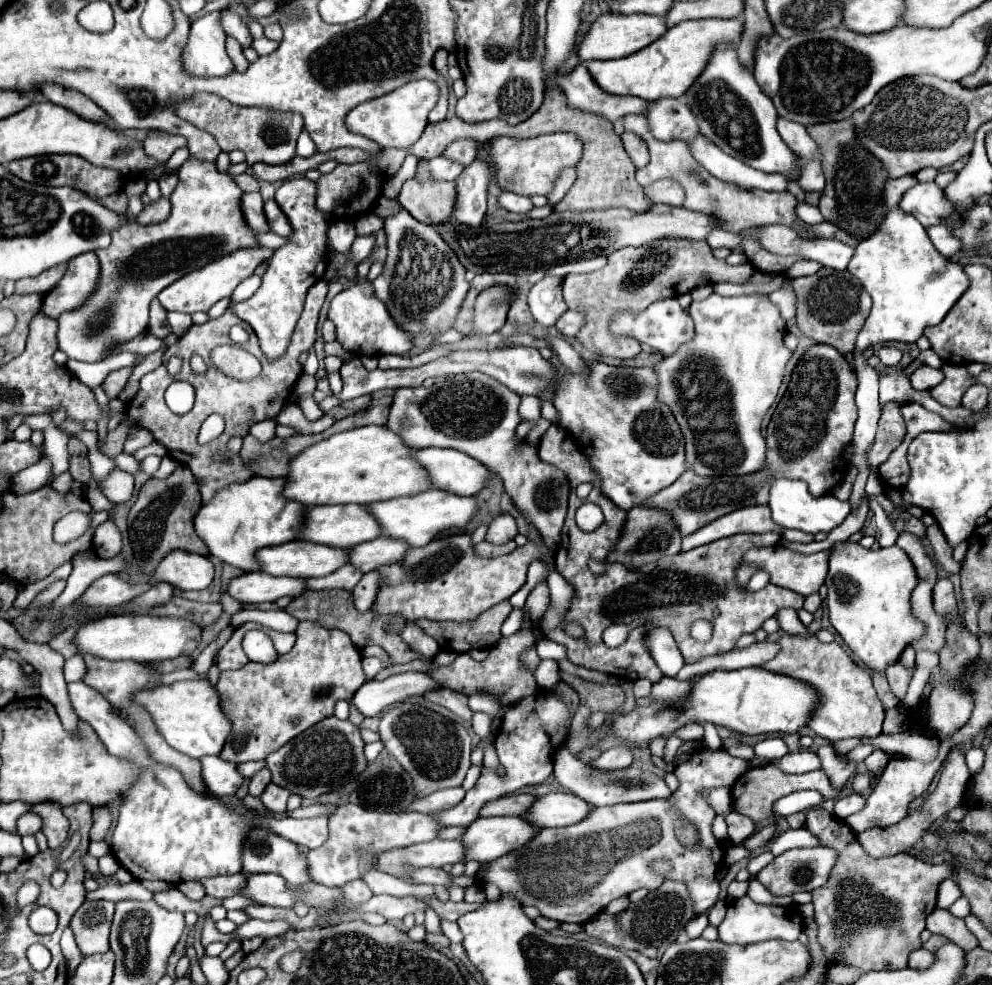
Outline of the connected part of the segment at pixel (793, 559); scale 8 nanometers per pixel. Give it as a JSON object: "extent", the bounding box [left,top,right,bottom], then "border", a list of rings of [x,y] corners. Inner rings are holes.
{"extent":[742,546,828,596],"border":[[[768,546],[768,548],[752,548],[752,550],[748,550],[744,554],[742,562],[760,564],[762,570],[770,572],[770,582],[772,584],[794,590],[794,592],[798,592],[802,596],[810,596],[810,594],[818,592],[820,586],[826,580],[826,574],[828,574],[828,552],[818,552],[818,554],[804,556],[804,554],[792,552],[792,550],[784,548],[784,546]]]}

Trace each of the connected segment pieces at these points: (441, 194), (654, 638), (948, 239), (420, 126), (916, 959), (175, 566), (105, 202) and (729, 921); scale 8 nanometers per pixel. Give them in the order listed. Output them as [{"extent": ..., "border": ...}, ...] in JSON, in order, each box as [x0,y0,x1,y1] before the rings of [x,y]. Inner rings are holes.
[{"extent":[404,178,456,224],"border":[[[408,178],[404,182],[404,208],[422,224],[442,224],[452,218],[456,198],[456,182],[434,182],[434,180],[416,180]]]},{"extent":[646,628,684,676],"border":[[[652,628],[646,632],[646,648],[650,650],[650,656],[658,664],[658,668],[664,672],[664,676],[676,676],[678,670],[684,666],[684,658],[666,628]]]},{"extent":[926,226,962,258],"border":[[[930,226],[930,228],[926,228],[926,232],[928,232],[930,242],[934,244],[934,248],[944,258],[952,258],[952,256],[956,256],[962,250],[962,244],[958,244],[960,240],[952,236],[950,228],[946,228],[946,226]]]},{"extent":[344,80,440,148],"border":[[[412,80],[394,92],[388,92],[380,98],[358,104],[356,108],[352,108],[346,114],[344,122],[352,134],[366,136],[366,138],[374,140],[380,148],[390,148],[390,146],[392,148],[406,148],[422,136],[422,132],[428,124],[428,112],[436,106],[438,98],[440,98],[440,90],[438,90],[436,82]]]},{"extent":[910,948,934,968],"border":[[[918,948],[910,954],[910,968],[926,968],[926,966],[932,964],[932,960],[934,960],[932,952],[928,952],[924,948]]]},{"extent":[152,550,214,590],"border":[[[172,550],[156,568],[152,584],[168,582],[182,590],[204,590],[214,580],[214,564],[206,556]]]},{"extent":[98,192,128,210],"border":[[[124,192],[114,194],[114,196],[108,196],[108,198],[102,198],[102,200],[98,200],[98,202],[100,202],[102,206],[110,208],[110,210],[126,210],[126,206],[128,206],[128,198],[126,198]]]},{"extent":[718,896,804,946],"border":[[[744,896],[744,898],[738,898],[738,900],[728,904],[726,918],[718,926],[718,932],[720,932],[720,940],[726,942],[726,944],[746,946],[746,944],[764,942],[764,940],[770,940],[770,938],[798,940],[802,926],[804,926],[804,918],[802,918],[798,908],[794,908],[794,906],[788,906],[788,908],[784,908],[784,906],[764,906],[764,904],[756,904],[754,900]]]}]

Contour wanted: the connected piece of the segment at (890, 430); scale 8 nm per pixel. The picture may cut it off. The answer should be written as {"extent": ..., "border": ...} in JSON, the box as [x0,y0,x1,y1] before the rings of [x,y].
{"extent":[866,402,904,470],"border":[[[888,402],[882,408],[876,440],[866,452],[868,468],[870,470],[878,468],[890,456],[890,452],[902,444],[902,438],[904,438],[904,418],[900,414],[900,404]]]}

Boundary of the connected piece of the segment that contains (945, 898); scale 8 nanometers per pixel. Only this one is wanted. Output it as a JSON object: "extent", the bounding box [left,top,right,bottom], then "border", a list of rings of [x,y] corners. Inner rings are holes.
{"extent":[938,878,960,908],"border":[[[946,878],[938,888],[938,908],[948,908],[952,902],[960,898],[960,888],[952,878]]]}

